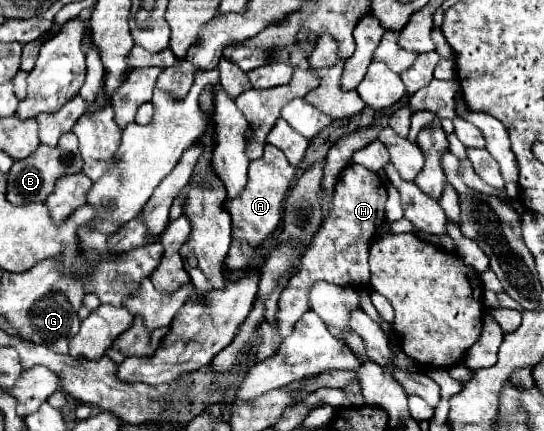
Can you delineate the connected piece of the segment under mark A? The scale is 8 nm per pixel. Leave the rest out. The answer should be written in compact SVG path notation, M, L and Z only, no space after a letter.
M266 144L264 156L250 162L248 184L244 192L226 204L226 210L232 216L232 236L234 238L246 240L252 248L256 248L262 240L266 240L276 230L282 218L282 200L290 188L294 174L296 174L296 168L288 164L284 154L276 146Z

